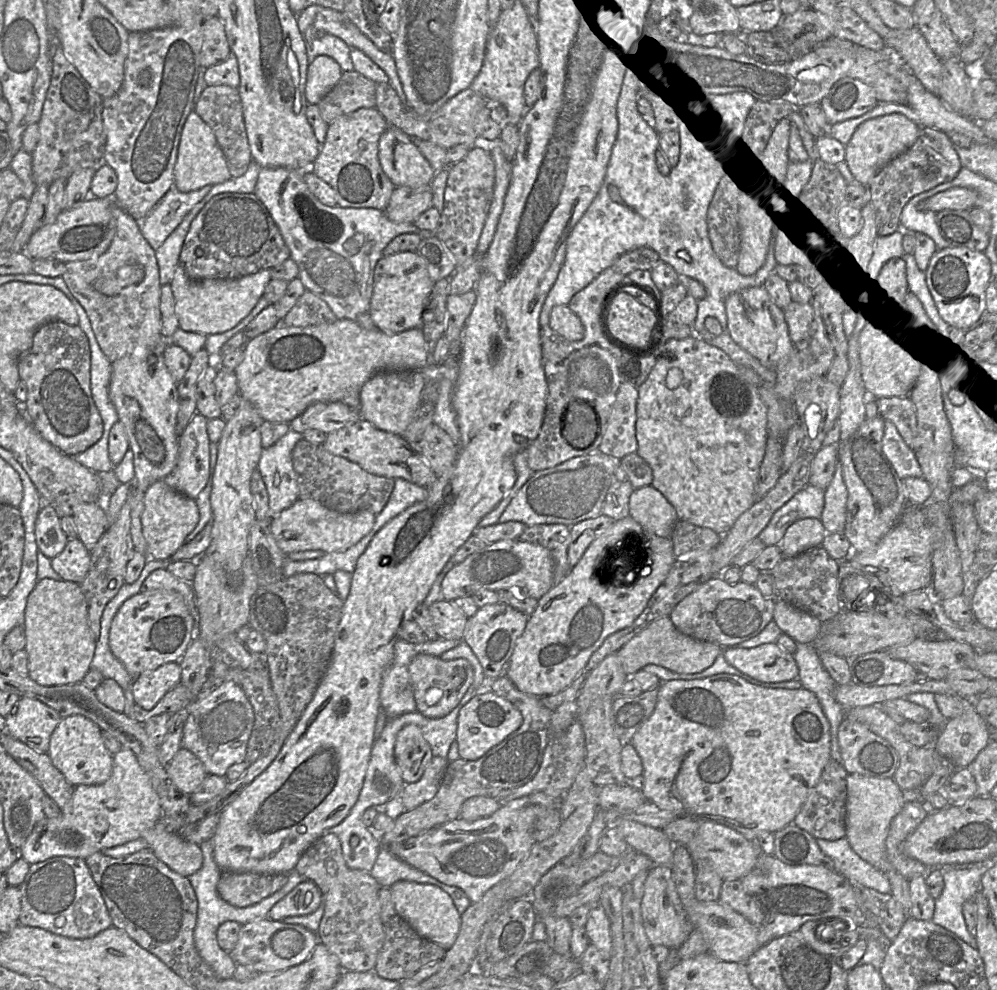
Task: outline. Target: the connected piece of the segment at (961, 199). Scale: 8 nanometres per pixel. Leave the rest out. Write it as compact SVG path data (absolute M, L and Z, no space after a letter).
M953 187L921 201L918 209L936 213L942 210L969 210L975 207L977 198L978 193L973 189Z

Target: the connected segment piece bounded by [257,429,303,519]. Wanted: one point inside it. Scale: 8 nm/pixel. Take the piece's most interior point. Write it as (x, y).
(275, 465)

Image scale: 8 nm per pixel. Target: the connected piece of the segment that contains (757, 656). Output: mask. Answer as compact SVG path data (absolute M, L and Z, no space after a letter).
M776 642L754 648L727 647L722 653L729 665L761 682L783 682L798 677L799 670L793 654Z

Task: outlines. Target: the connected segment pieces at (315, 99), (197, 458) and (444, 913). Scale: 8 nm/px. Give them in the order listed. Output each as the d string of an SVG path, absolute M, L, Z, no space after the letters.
M318 55L308 66L305 96L309 104L318 104L338 83L343 70L330 56Z
M196 413L179 437L174 469L163 481L173 490L196 499L209 479L210 440L207 419Z
M398 881L390 887L397 913L423 938L449 949L460 930L461 914L451 897L437 886L411 881Z

